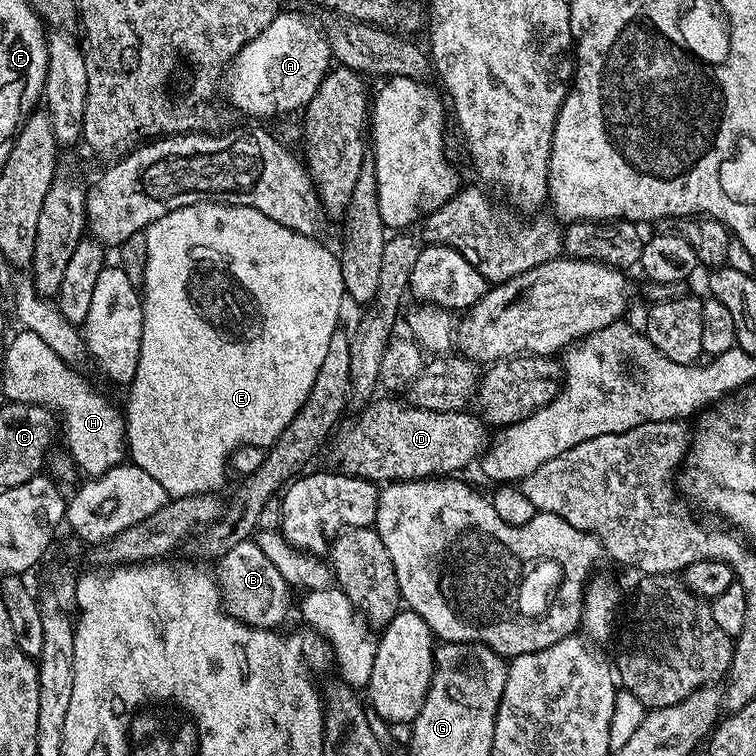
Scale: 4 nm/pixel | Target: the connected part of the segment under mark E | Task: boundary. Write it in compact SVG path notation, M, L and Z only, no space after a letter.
M191 204L185 208L174 210L162 218L158 218L146 230L146 274L144 275L144 287L142 289L142 299L144 301L144 321L142 322L142 350L138 358L138 370L134 370L134 378L130 385L132 397L128 400L128 412L126 408L126 448L130 453L131 463L137 464L150 478L158 478L158 483L162 485L162 490L168 492L169 497L178 496L197 496L203 492L221 491L220 487L224 484L224 470L226 471L226 461L236 448L242 447L243 444L260 447L262 449L271 448L272 444L278 439L279 435L286 430L286 426L294 421L294 416L302 410L303 403L306 402L310 394L310 388L314 386L314 378L321 369L322 362L325 361L326 352L329 349L330 336L334 334L340 320L340 307L346 304L346 293L344 283L342 282L342 270L340 269L340 258L335 251L331 252L328 248L323 248L319 244L319 239L303 236L262 214L253 208L238 206L237 204Z

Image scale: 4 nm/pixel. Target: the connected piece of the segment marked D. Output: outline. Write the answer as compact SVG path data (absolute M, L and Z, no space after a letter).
M376 398L357 413L356 420L345 419L338 424L330 442L332 456L338 462L337 467L345 475L358 476L365 481L376 480L378 484L456 474L459 473L456 471L466 467L471 461L473 463L483 453L488 440L487 425L479 415L470 413L466 410L427 411L425 408L416 408L403 401L400 403L386 398L382 400Z

